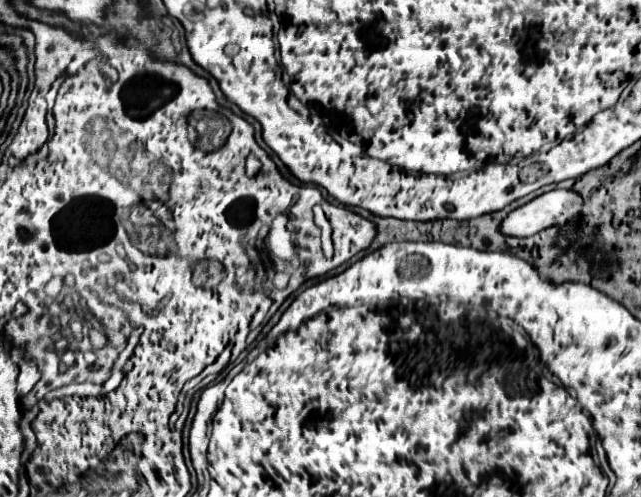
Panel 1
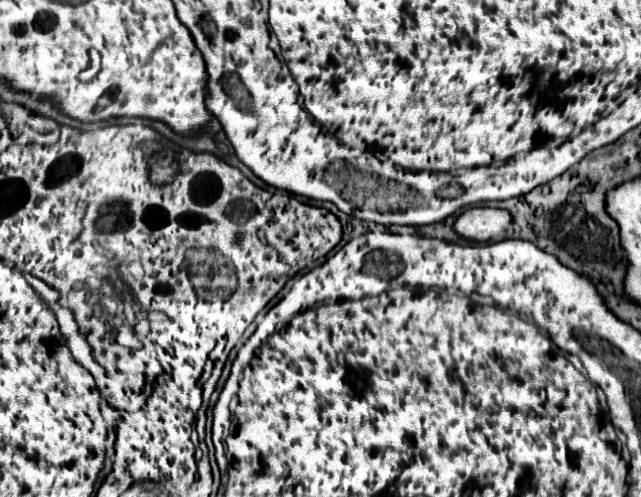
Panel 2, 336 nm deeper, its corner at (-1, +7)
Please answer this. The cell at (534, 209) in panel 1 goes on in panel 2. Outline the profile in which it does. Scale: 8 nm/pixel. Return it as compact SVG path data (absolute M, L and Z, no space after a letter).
M468 208L456 218L452 228L464 240L488 244L502 240L502 230L508 228L510 220L510 214L500 208Z

